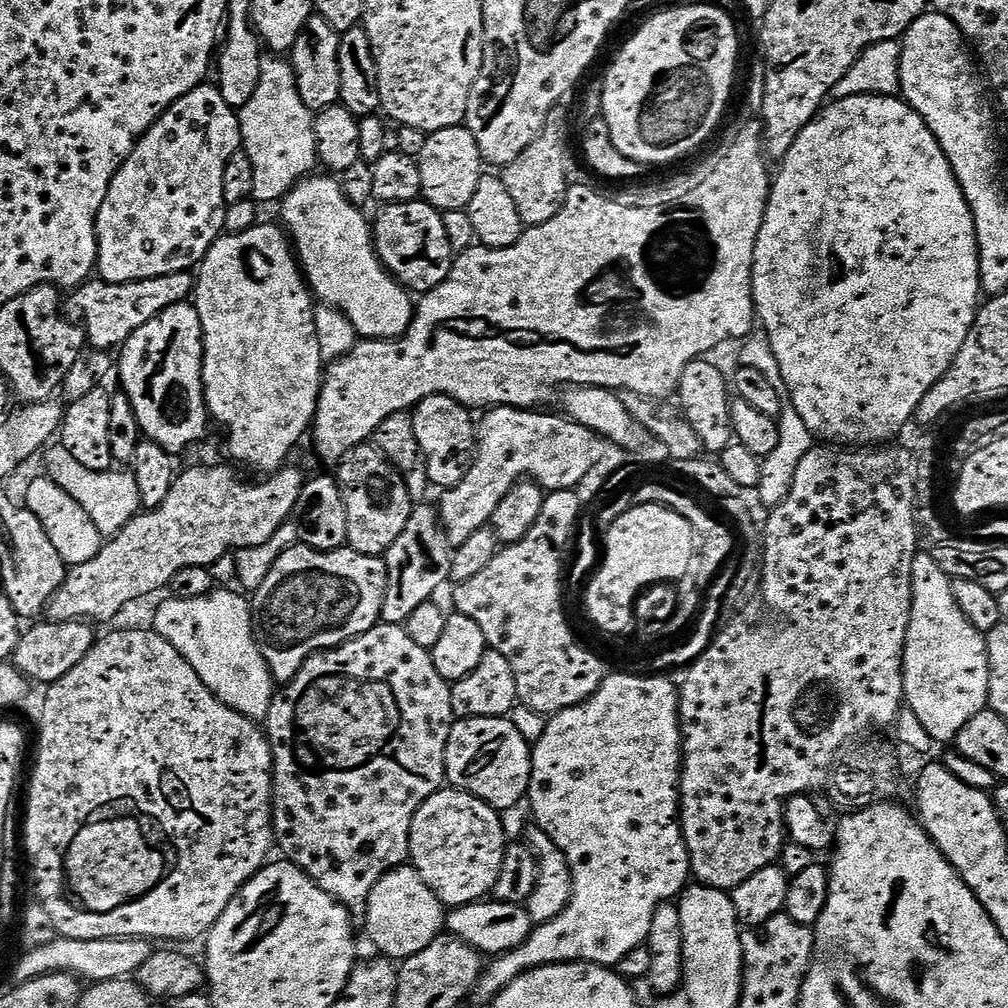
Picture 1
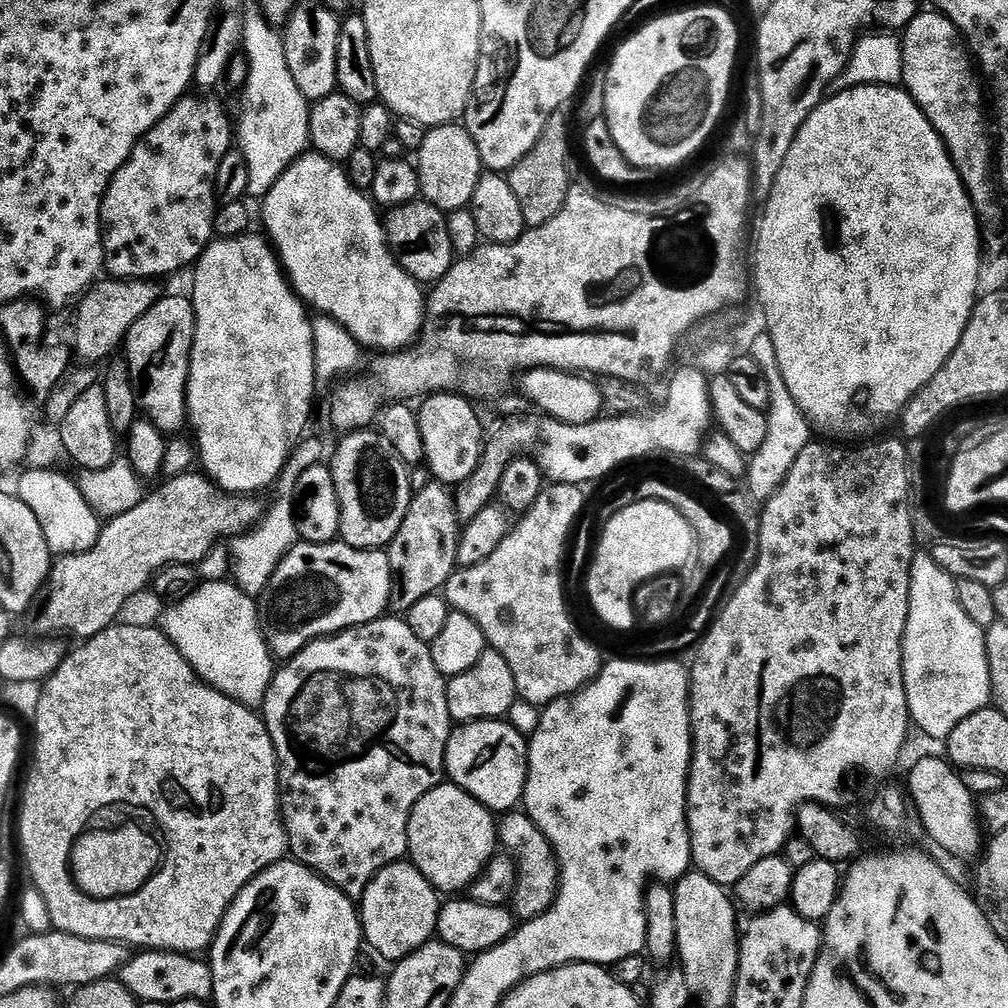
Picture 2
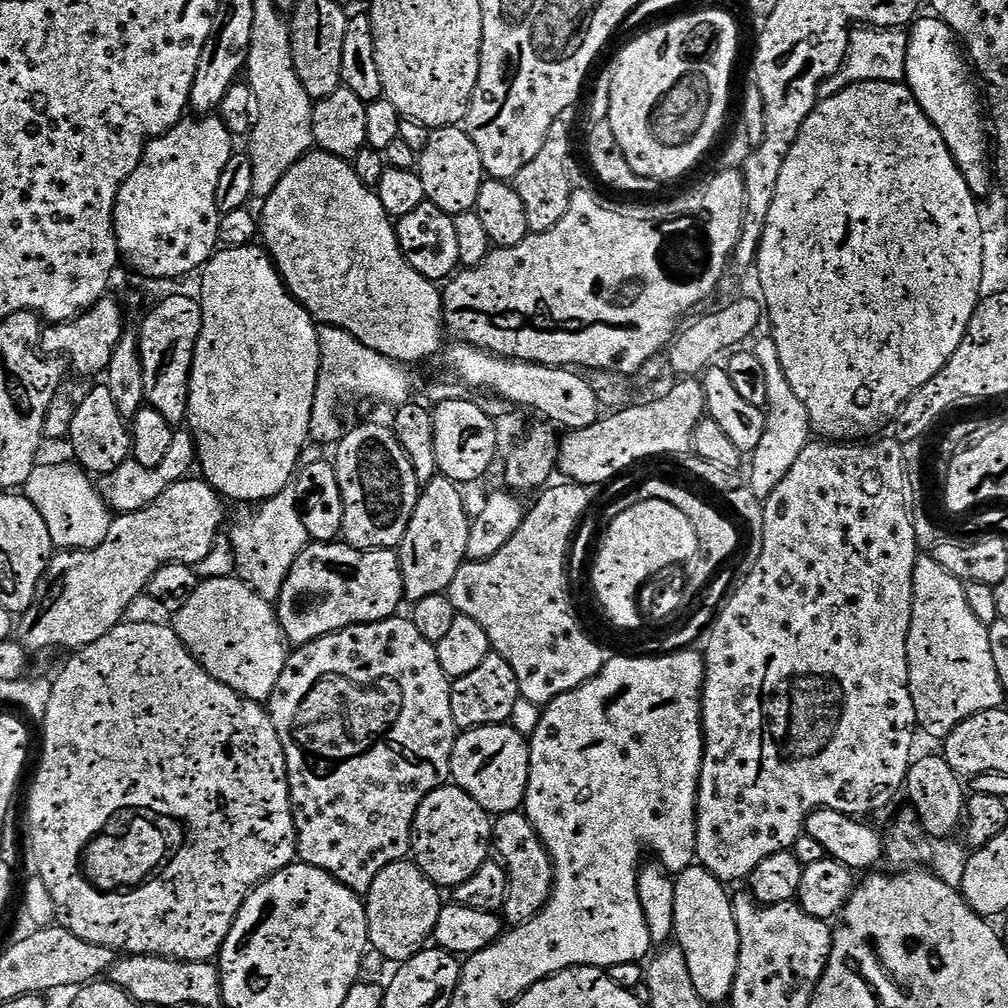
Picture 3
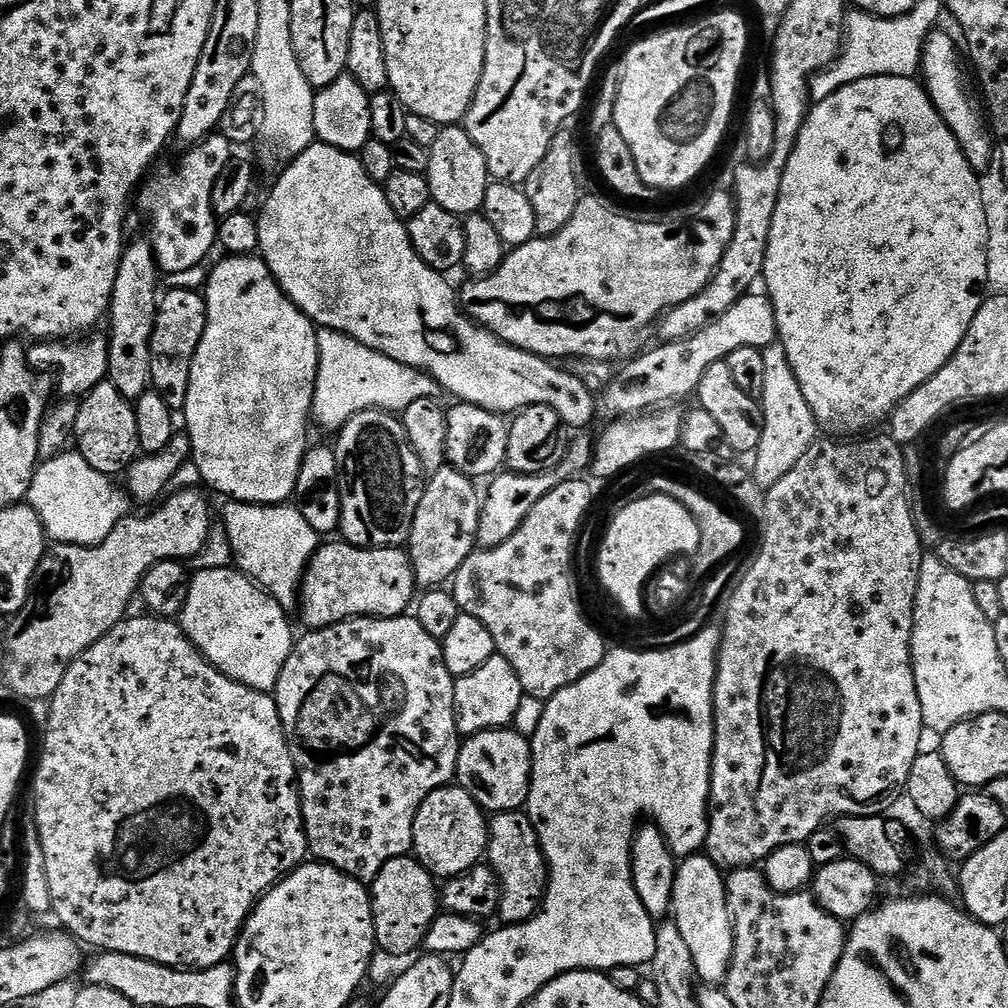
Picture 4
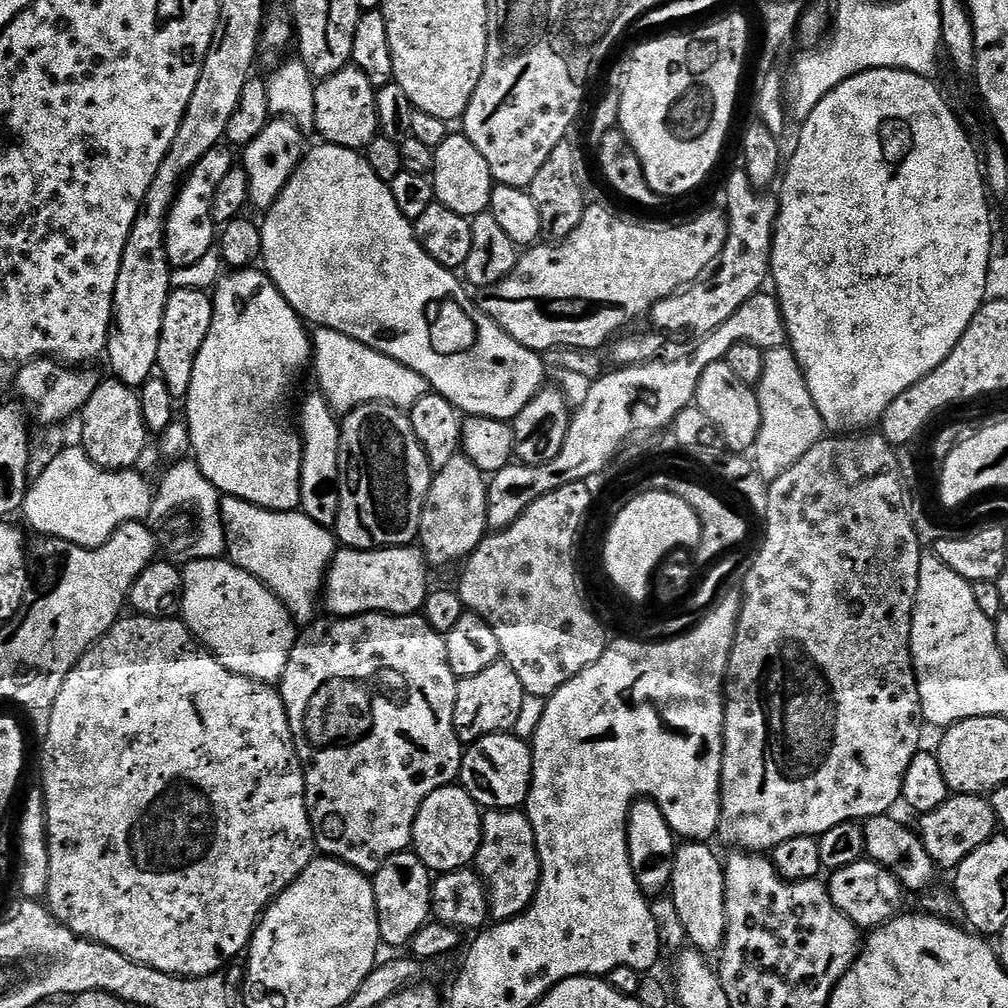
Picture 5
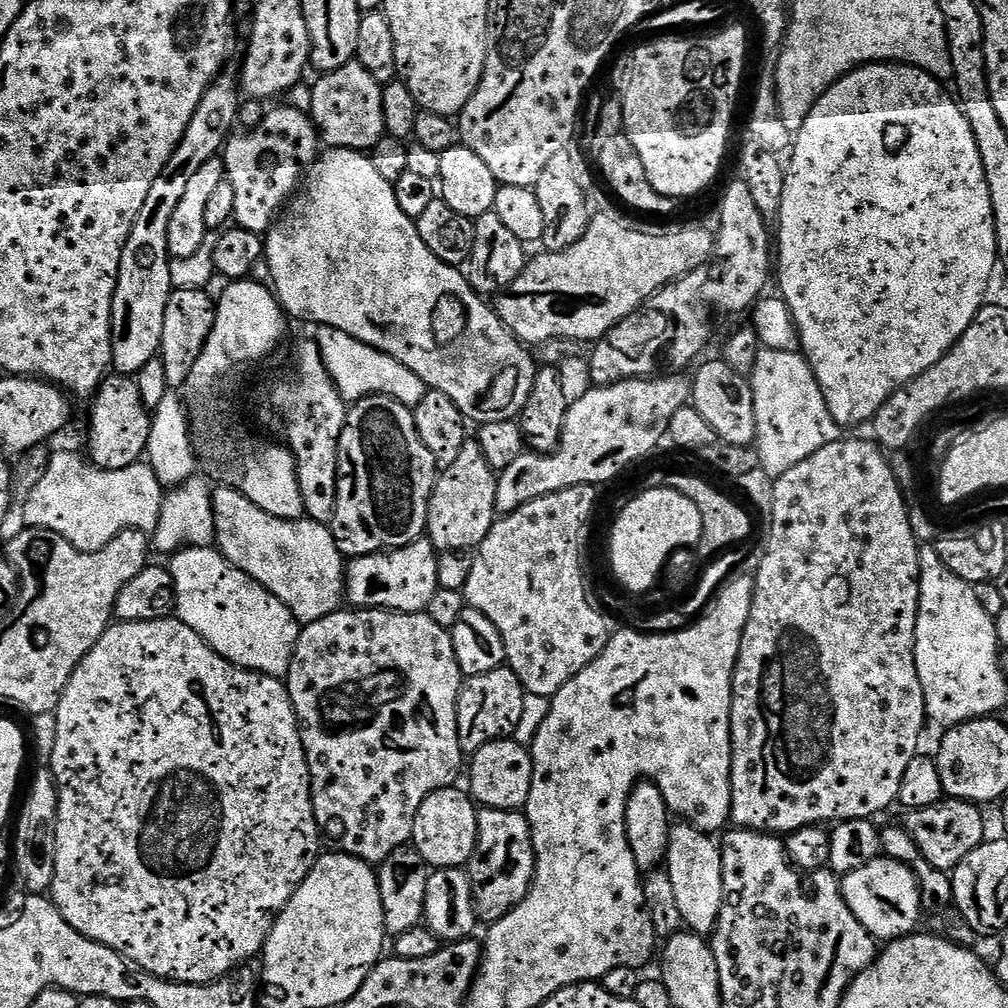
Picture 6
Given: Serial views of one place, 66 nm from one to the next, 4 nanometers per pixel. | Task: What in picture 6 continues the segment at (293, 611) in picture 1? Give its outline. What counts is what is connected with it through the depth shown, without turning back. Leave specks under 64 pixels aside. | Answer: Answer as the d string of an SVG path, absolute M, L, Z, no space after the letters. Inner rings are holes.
M426 538L410 542L405 548L375 552L349 559L344 573L346 600L353 609L387 608L390 612L424 612L436 589L441 587L436 547Z

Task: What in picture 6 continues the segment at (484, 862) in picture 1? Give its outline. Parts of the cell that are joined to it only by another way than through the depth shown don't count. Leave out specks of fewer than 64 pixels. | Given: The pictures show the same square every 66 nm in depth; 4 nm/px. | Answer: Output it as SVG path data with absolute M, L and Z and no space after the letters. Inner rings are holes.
M459 787L440 788L418 810L414 818L411 847L427 862L429 869L464 868L476 849L478 838L478 811L467 791L459 792Z

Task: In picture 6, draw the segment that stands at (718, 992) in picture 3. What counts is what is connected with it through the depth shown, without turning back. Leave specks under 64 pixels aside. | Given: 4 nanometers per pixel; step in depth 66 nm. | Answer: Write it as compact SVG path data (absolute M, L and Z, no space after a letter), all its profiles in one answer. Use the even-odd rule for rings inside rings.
M673 823L666 871L670 874L670 882L674 882L674 895L678 910L682 910L685 929L695 932L697 936L711 937L724 901L719 843L709 833L698 831L693 824Z

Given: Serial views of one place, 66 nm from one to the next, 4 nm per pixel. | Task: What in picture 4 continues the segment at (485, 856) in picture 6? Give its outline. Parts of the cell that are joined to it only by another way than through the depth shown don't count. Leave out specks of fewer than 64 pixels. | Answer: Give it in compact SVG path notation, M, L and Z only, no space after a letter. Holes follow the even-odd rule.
M523 811L497 812L488 821L488 851L486 863L500 880L500 910L498 920L501 925L525 924L540 911L544 894L548 891L548 866L544 863L544 852L540 849L540 839L532 825L532 819Z

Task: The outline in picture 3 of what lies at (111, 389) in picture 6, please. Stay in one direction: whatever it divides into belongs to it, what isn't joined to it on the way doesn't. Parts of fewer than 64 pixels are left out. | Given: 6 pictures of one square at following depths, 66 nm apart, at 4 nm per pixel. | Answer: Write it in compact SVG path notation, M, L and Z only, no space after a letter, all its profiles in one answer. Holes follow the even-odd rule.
M97 383L90 390L85 402L74 414L67 439L73 444L75 463L85 472L95 474L97 477L118 470L122 462L130 459L132 454L130 424L122 414L118 414L118 406L114 406L114 398L110 394L107 383Z

